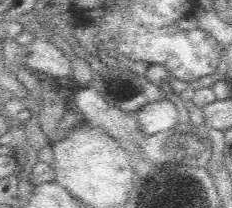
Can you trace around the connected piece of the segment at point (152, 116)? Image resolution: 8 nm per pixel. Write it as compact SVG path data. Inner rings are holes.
M164 98L145 105L141 111L136 112L136 117L142 131L153 135L173 129L182 114L171 101Z

